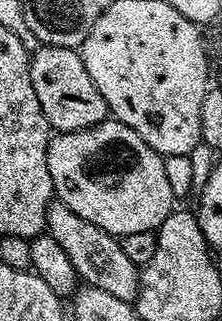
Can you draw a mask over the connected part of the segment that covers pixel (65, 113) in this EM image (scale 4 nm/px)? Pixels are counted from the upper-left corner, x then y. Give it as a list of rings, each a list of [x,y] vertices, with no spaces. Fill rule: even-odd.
[[[46,44],[31,53],[30,82],[34,82],[38,106],[42,106],[42,114],[46,114],[46,122],[53,133],[86,130],[109,119],[106,98],[98,94],[94,78],[86,74],[86,66],[77,49]]]

